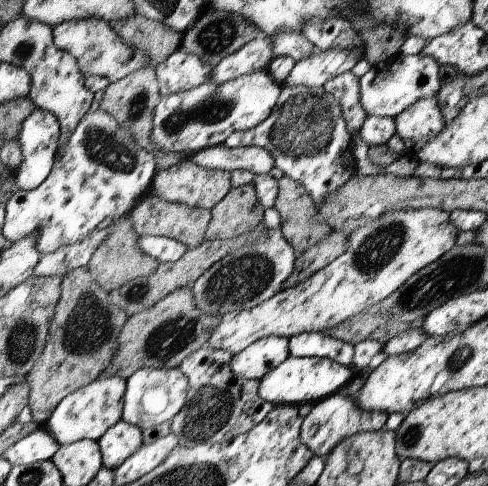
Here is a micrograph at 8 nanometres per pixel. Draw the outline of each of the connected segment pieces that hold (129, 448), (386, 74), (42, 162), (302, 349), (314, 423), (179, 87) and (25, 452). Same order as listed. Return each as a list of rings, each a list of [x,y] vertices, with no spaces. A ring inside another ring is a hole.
[[[120,420],[108,428],[97,441],[103,465],[116,469],[123,464],[143,444],[142,430]]]
[[[397,53],[392,59],[378,62],[359,78],[359,96],[366,115],[378,117],[396,117],[414,102],[422,98],[435,97],[441,88],[441,73],[436,60],[429,55],[419,53],[414,56],[402,56]]]
[[[39,109],[25,118],[16,138],[21,147],[21,164],[13,172],[15,190],[30,191],[38,188],[46,180],[55,162],[60,134],[59,123],[53,113]]]
[[[313,331],[292,336],[289,339],[289,354],[292,357],[328,358],[349,367],[353,358],[353,346]]]
[[[339,392],[334,393],[313,403],[312,410],[302,421],[300,442],[310,448],[314,455],[327,457],[337,444],[353,434],[360,431],[382,430],[382,426],[386,424],[388,417],[389,414],[386,414],[386,412],[374,411],[364,414],[363,410],[358,408],[354,397],[342,396]]]
[[[178,48],[155,68],[159,94],[169,96],[197,88],[208,81],[213,68],[195,55]]]
[[[38,428],[30,435],[10,446],[3,458],[12,466],[48,461],[61,448],[46,429]]]

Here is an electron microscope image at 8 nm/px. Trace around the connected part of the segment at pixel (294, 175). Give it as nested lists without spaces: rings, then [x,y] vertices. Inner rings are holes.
[[[282,84],[280,98],[270,116],[251,130],[230,134],[223,145],[232,149],[264,148],[273,157],[274,166],[302,185],[317,208],[358,174],[351,133],[342,115],[340,102],[323,87]]]

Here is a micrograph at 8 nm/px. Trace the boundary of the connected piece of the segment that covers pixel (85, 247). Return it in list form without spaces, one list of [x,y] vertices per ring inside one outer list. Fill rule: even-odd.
[[[107,227],[96,232],[94,236],[91,235],[86,238],[83,242],[58,248],[55,252],[47,253],[46,255],[42,254],[33,275],[62,278],[72,270],[86,267],[100,244],[107,240],[108,234],[109,228]]]

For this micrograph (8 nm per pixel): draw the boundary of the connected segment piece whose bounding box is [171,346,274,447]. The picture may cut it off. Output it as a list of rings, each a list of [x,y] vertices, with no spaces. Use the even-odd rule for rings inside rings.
[[[203,346],[194,353],[191,353],[180,365],[180,371],[188,378],[188,396],[184,408],[178,412],[172,419],[171,432],[179,438],[179,444],[190,447],[196,444],[186,442],[190,440],[208,440],[210,442],[222,442],[230,440],[242,432],[248,432],[254,428],[273,408],[274,404],[265,402],[258,394],[259,382],[253,379],[244,379],[235,376],[230,369],[231,359],[234,355],[227,351],[213,350],[210,347]]]

